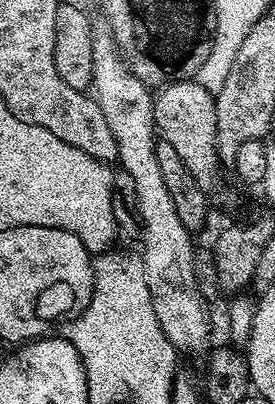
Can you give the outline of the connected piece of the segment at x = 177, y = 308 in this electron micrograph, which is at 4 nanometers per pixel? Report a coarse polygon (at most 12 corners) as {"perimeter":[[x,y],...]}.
{"perimeter":[[115,40],[94,100],[134,179],[154,315],[177,354],[209,348],[209,302],[158,167],[154,95]]}

